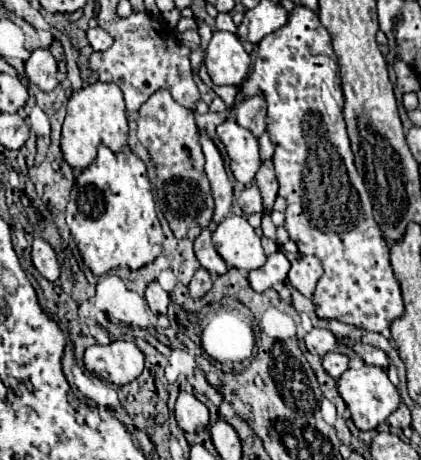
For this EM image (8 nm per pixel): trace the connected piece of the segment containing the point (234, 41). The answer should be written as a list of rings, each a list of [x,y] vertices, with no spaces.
[[[214,31],[206,47],[204,63],[210,79],[216,85],[238,87],[250,69],[250,55],[234,33]]]

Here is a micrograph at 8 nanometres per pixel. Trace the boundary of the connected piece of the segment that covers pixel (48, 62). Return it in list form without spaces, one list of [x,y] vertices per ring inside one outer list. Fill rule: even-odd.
[[[36,49],[30,53],[24,69],[26,77],[36,83],[42,91],[52,91],[58,85],[58,65],[48,49]]]

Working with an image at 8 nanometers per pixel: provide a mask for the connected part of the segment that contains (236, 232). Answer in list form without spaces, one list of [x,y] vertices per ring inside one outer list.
[[[226,217],[212,233],[212,241],[228,267],[252,271],[260,269],[266,263],[260,237],[254,233],[254,229],[244,217]]]

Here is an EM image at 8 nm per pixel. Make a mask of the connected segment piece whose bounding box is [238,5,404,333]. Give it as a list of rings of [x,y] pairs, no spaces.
[[[298,5],[284,27],[258,43],[256,53],[254,69],[238,95],[250,99],[250,95],[262,93],[266,99],[266,129],[274,143],[272,163],[278,195],[288,203],[284,227],[300,253],[314,255],[324,265],[324,275],[314,291],[316,315],[380,333],[404,313],[404,303],[390,267],[388,243],[372,219],[364,179],[354,167],[340,105],[344,101],[340,67],[330,33],[312,9]]]

